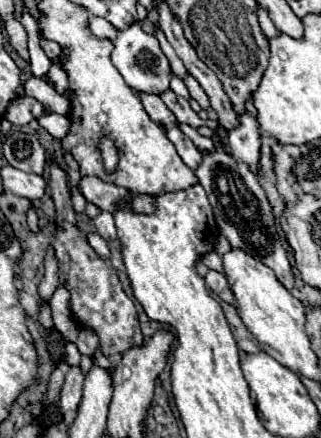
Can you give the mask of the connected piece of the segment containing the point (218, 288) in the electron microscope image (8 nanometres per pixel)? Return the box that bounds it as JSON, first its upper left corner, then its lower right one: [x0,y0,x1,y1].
[205,270,235,306]

